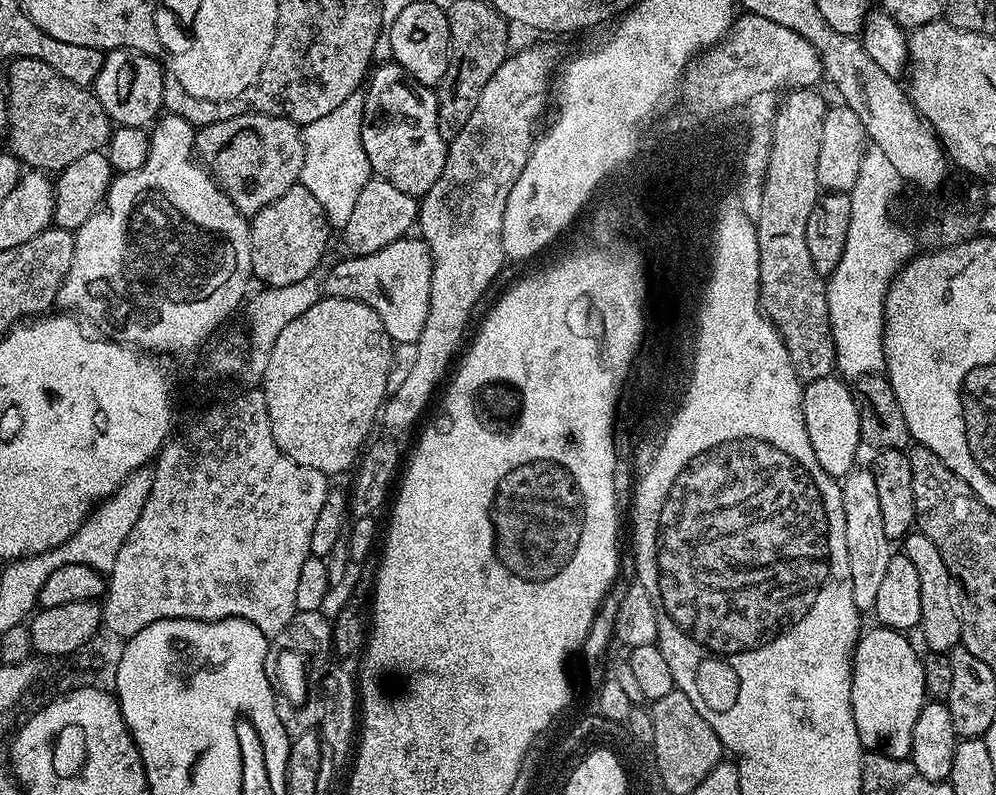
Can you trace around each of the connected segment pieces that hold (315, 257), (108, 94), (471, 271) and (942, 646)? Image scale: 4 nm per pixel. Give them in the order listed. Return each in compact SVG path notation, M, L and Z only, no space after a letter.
M301 186L286 190L282 198L270 202L270 206L251 217L248 233L253 277L270 288L302 282L302 278L317 271L316 267L328 248L328 230L327 214L310 190Z
M117 50L105 55L104 65L94 85L94 93L113 125L144 128L161 115L166 77L160 69L160 62L155 56L127 50Z
M536 44L533 48L522 49L521 52L513 51L502 62L502 66L494 70L490 82L486 82L486 87L482 89L482 98L478 98L474 114L470 114L470 122L466 122L466 126L462 126L460 133L449 143L446 166L442 166L438 182L434 182L434 186L430 186L430 190L419 201L418 232L420 228L419 235L432 254L430 310L426 314L426 326L422 326L422 334L415 342L418 346L418 358L414 370L410 378L406 378L406 383L399 388L398 394L388 396L384 402L382 424L392 432L406 431L423 414L424 407L432 400L436 383L445 379L444 371L447 370L452 355L456 351L459 353L465 343L464 327L468 324L468 315L475 310L476 303L487 294L488 287L495 282L496 275L506 265L502 230L506 198L510 198L510 190L514 190L514 182L518 182L518 174L522 174L532 153L532 146L538 139L540 119L544 116L544 107L547 104L549 107L550 89L558 68L555 60L554 49L547 48L544 44Z
M913 530L904 537L902 547L904 547L902 555L910 558L918 574L918 591L922 597L918 632L924 635L925 649L928 652L951 653L952 649L960 644L960 614L950 570L946 570L946 562L942 562L942 554L938 554L938 546L934 546L934 542L918 530Z

